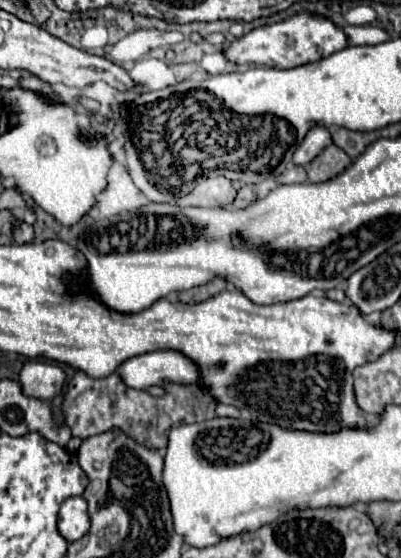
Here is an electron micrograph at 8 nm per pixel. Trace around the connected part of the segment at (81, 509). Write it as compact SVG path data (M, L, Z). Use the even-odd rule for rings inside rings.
M69 497L57 515L57 527L65 541L77 541L89 531L87 505L83 497Z

